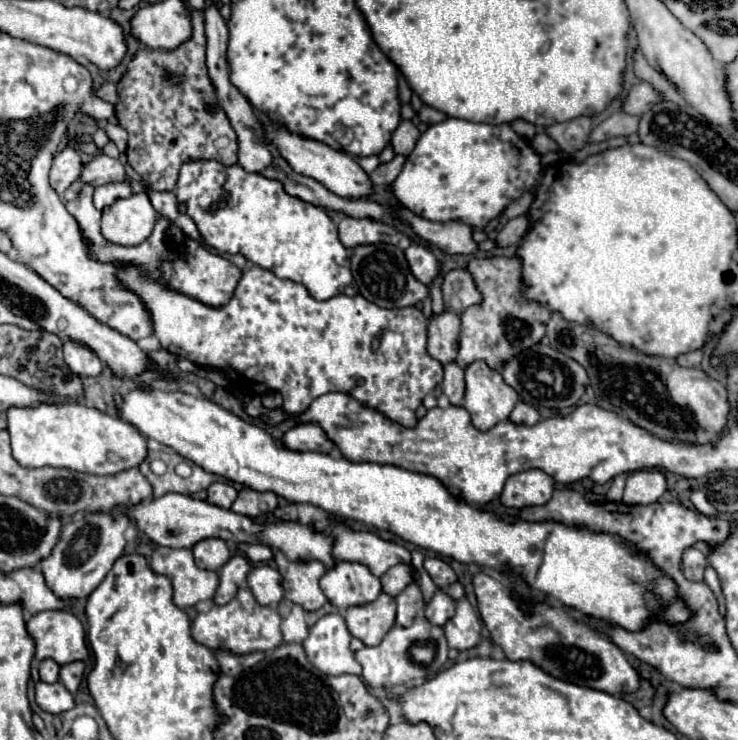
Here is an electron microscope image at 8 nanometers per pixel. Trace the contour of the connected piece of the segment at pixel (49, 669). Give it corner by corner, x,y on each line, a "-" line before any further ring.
43,659
39,663
39,677
45,683
55,683
59,679
59,665
53,659

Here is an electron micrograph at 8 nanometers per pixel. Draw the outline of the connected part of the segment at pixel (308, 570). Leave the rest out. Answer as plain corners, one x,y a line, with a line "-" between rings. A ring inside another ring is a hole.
277,551
275,563
283,577
285,599
291,599
307,611
315,611
327,603
327,597
319,589
319,579
325,573
321,561
289,561
283,551

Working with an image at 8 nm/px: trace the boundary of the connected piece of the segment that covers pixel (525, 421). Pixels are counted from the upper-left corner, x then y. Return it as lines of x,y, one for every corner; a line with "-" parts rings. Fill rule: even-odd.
519,401
519,403
515,405
515,409
513,409
513,413
511,413
509,419
511,419
513,423
521,423
521,425
535,425
535,423
539,421
539,413
537,413
531,405

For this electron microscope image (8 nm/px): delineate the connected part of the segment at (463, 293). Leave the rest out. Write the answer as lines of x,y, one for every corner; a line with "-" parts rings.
453,269
443,277
443,303
447,311
461,315
469,305
481,303
481,293
477,291
473,277
465,269

